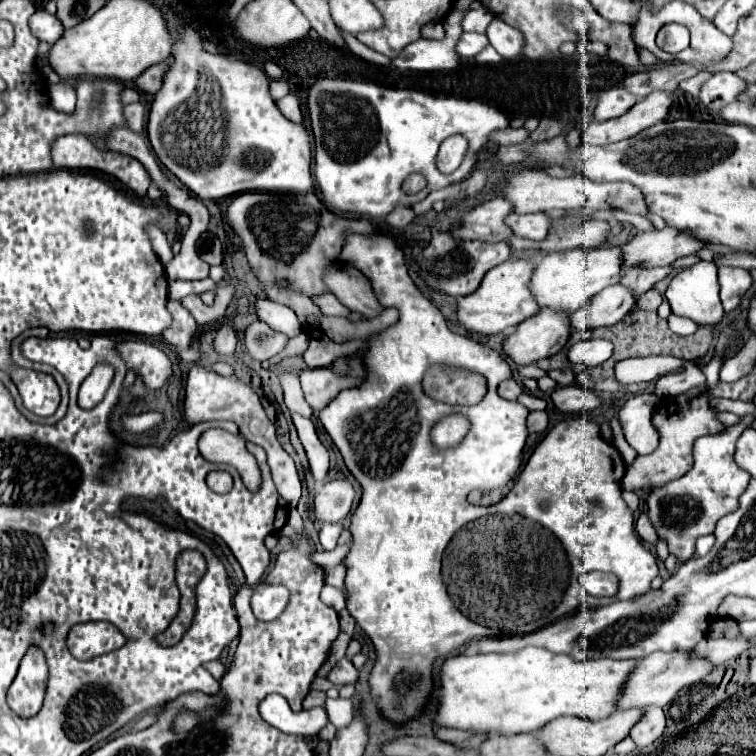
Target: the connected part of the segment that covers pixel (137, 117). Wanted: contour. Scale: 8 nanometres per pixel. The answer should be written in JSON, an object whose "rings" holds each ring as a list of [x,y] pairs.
{"rings":[[[133,103],[133,105],[125,105],[125,117],[129,121],[129,129],[133,131],[143,131],[145,127],[145,107],[141,103]]]}

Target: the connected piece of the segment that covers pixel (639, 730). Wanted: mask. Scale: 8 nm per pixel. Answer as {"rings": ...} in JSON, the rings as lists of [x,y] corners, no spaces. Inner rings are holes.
{"rings":[[[645,707],[645,717],[631,729],[631,739],[635,741],[637,749],[649,749],[665,729],[665,713],[659,707]]]}

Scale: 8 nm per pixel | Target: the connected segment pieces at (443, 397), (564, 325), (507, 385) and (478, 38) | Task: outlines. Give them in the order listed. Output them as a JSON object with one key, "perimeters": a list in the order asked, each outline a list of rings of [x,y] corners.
{"perimeters":[[[[431,367],[423,377],[423,391],[441,403],[473,405],[485,395],[485,379],[465,371],[445,373],[441,367]]],[[[541,309],[537,315],[517,325],[517,331],[505,339],[503,353],[517,365],[529,365],[561,351],[571,333],[573,329],[569,327],[569,315]]],[[[507,379],[507,381],[501,381],[501,383],[499,383],[499,395],[501,395],[503,399],[515,401],[521,393],[523,393],[523,387],[521,387],[515,379]]],[[[463,33],[457,41],[457,53],[461,57],[475,57],[481,49],[485,49],[489,43],[487,35],[481,35],[481,33]]]]}

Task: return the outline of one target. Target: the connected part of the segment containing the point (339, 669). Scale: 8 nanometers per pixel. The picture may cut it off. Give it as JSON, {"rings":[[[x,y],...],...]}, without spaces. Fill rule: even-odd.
{"rings":[[[341,659],[341,663],[337,663],[337,667],[327,675],[327,679],[339,687],[349,685],[349,683],[357,683],[357,677],[359,677],[359,673],[349,659]]]}

